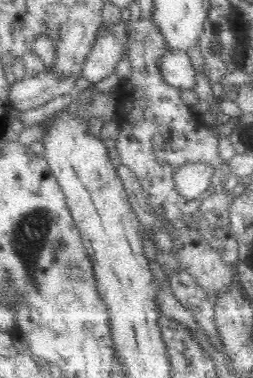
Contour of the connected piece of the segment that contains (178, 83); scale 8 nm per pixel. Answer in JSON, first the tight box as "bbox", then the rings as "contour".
{"bbox":[158,49,196,91],"contour":[[[168,49],[158,61],[158,70],[168,85],[181,91],[196,87],[196,71],[186,52]]]}

